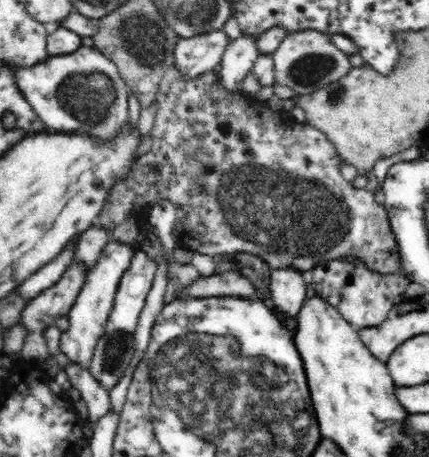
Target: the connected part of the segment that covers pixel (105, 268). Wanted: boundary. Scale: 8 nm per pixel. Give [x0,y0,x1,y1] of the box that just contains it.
[61,241,141,368]

